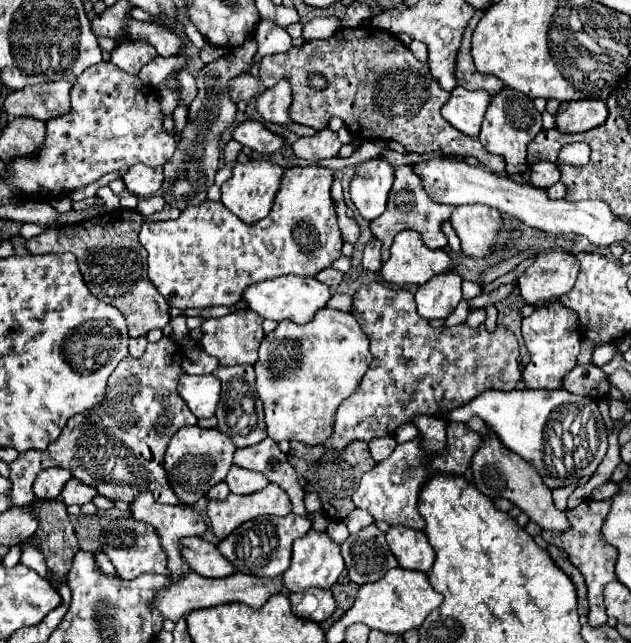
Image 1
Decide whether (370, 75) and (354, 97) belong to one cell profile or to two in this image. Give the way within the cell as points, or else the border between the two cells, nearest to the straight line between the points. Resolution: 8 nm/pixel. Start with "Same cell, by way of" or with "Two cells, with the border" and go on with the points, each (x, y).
Same cell, by way of (356, 97)

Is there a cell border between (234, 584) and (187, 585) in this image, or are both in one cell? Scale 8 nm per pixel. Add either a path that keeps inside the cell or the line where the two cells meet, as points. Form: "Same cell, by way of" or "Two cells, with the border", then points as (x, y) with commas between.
Same cell, by way of (230, 587)

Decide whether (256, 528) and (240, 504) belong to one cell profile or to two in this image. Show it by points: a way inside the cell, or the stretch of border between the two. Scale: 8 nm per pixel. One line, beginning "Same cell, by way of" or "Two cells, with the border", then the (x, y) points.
Two cells, with the border (220, 542), (231, 533), (234, 533), (235, 529), (238, 529), (243, 523), (251, 519), (260, 518), (260, 516), (282, 517), (293, 513)

